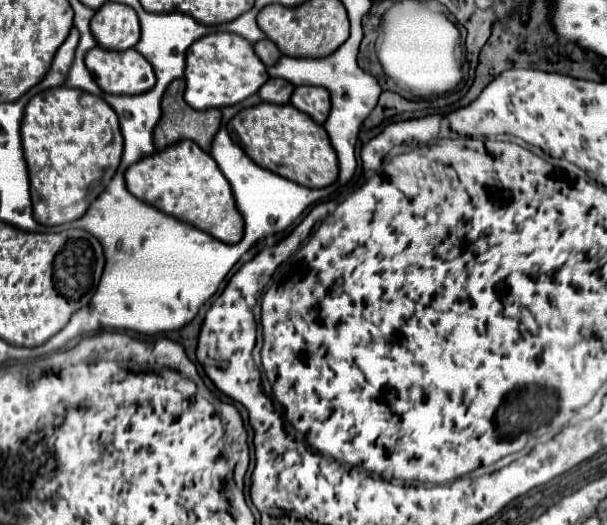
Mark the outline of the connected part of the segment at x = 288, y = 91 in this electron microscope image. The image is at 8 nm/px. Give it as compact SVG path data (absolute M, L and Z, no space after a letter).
M269 79L267 85L263 85L263 89L259 89L259 95L267 103L285 105L285 103L289 103L293 91L295 91L295 85L291 85L289 81L285 81L285 79Z

